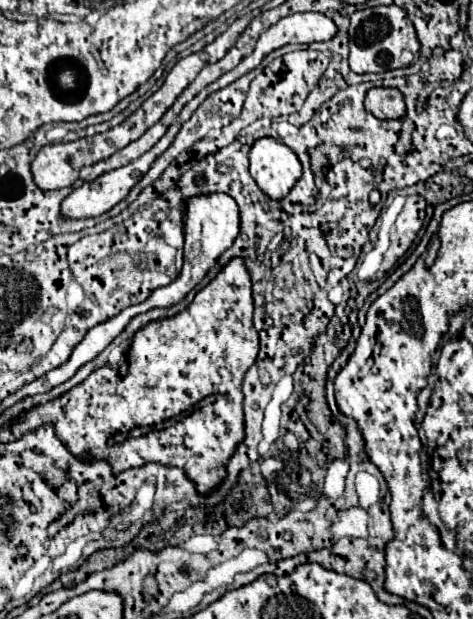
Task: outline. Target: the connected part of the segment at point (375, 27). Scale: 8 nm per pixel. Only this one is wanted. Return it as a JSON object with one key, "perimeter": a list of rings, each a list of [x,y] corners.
{"perimeter":[[[376,6],[364,8],[350,16],[350,70],[356,74],[366,72],[386,72],[412,64],[418,58],[420,44],[416,40],[414,24],[408,20],[406,12],[398,6]]]}

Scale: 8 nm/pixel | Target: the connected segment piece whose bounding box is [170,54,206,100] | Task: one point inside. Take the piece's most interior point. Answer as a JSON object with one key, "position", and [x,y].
{"position":[182,74]}

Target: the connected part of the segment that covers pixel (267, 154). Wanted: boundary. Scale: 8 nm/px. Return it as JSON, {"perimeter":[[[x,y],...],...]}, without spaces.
{"perimeter":[[[260,138],[250,150],[250,174],[272,200],[282,200],[302,176],[296,154],[274,138]]]}

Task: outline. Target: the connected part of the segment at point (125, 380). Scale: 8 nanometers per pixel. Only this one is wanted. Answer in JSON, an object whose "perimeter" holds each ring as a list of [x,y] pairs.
{"perimeter":[[[234,258],[230,260],[230,264],[226,268],[222,268],[218,272],[218,276],[196,294],[196,298],[192,300],[192,304],[176,314],[170,320],[158,320],[152,322],[148,326],[144,326],[142,330],[138,330],[128,346],[126,352],[126,376],[120,374],[120,366],[118,368],[100,368],[96,372],[92,372],[82,384],[78,384],[76,388],[72,388],[70,392],[62,394],[60,398],[48,402],[46,406],[38,406],[32,410],[32,430],[40,428],[40,424],[52,424],[56,428],[56,436],[60,436],[60,440],[66,442],[66,448],[80,458],[90,458],[90,460],[106,460],[112,466],[112,474],[118,476],[124,470],[130,468],[140,468],[148,462],[158,462],[164,466],[176,466],[182,468],[186,472],[186,476],[194,482],[196,492],[198,494],[212,494],[216,490],[218,484],[224,482],[226,476],[226,464],[228,464],[228,456],[232,456],[232,452],[236,450],[236,444],[240,444],[240,440],[244,440],[244,414],[242,414],[242,378],[246,374],[246,370],[256,362],[258,356],[258,332],[252,326],[252,312],[254,312],[254,304],[252,304],[252,288],[250,288],[250,274],[242,262],[242,258]]]}

